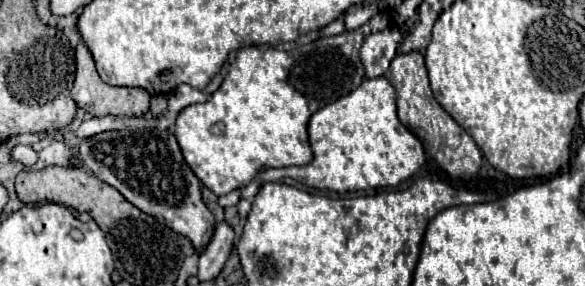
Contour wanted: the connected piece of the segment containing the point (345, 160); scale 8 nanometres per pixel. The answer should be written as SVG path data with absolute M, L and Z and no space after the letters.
M384 76L366 78L354 92L314 112L308 122L308 136L314 152L310 164L284 170L264 170L242 190L242 198L252 198L264 182L282 178L282 172L310 188L334 190L340 194L380 186L392 188L410 178L426 160L420 140L404 128L396 116L396 90Z

